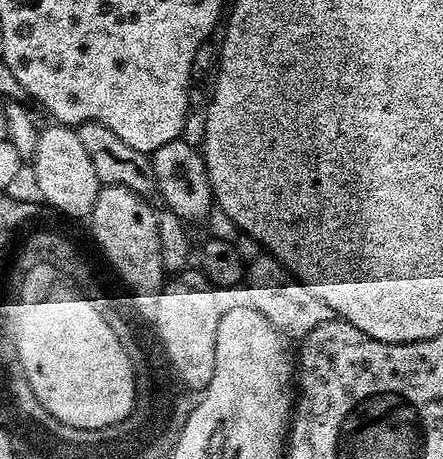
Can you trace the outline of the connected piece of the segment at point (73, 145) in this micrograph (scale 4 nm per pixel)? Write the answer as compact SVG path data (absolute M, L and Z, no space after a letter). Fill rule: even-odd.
M60 123L50 126L50 129L45 127L40 130L38 146L35 147L31 162L37 189L59 212L70 213L73 217L88 218L93 212L99 188L95 167L91 167L91 155L87 155L83 143L79 143L76 128Z

